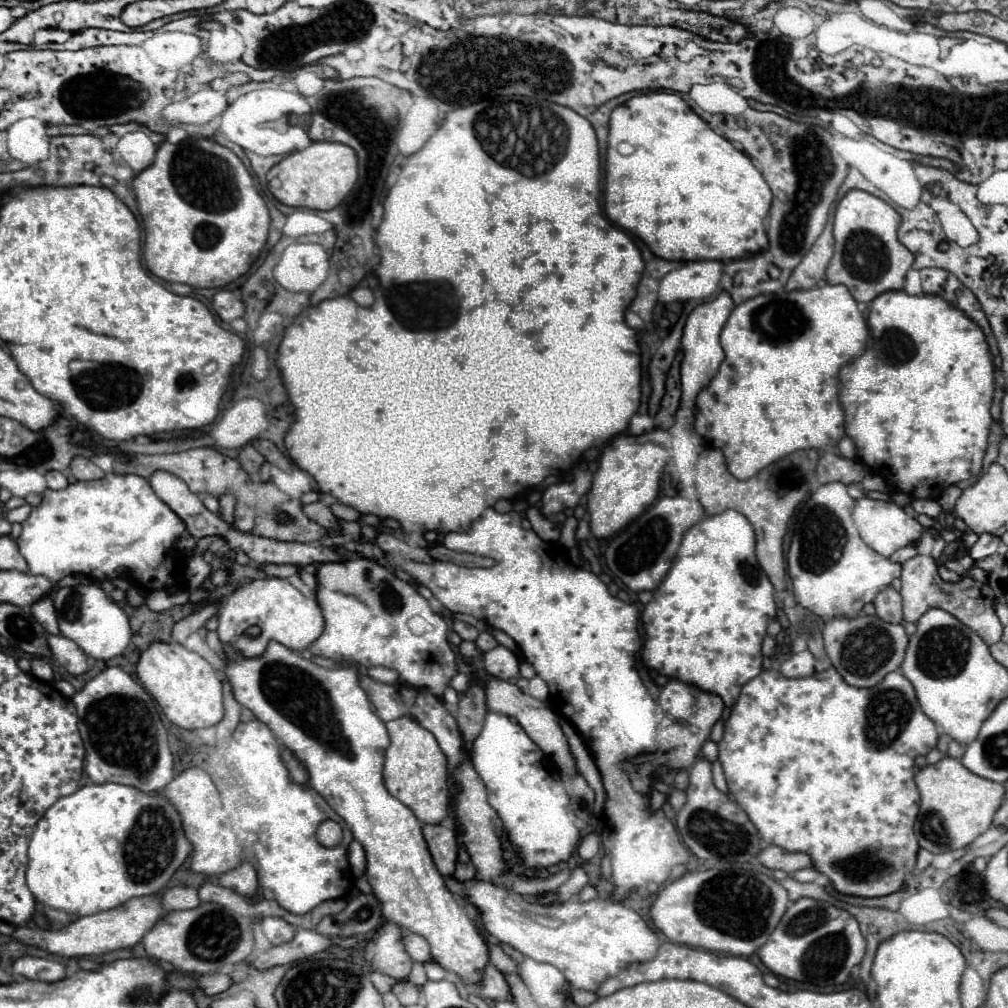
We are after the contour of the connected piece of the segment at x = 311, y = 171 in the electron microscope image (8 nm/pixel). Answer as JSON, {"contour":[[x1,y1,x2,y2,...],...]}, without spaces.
{"contour":[[314,141,310,147,290,153,278,165,268,171,268,189,270,193,288,207,306,207,316,211,334,209,354,187,358,179,358,161,356,153,340,143]]}

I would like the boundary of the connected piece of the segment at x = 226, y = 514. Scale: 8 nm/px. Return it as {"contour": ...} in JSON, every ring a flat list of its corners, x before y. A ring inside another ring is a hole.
{"contour":[[220,495,220,517,228,525,234,523,234,505,236,505,236,499,232,495]]}

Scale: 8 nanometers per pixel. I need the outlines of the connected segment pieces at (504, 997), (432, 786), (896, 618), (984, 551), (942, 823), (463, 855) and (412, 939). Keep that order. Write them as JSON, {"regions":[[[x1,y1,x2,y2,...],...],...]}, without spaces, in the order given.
{"regions":[[[494,965,486,967,484,981,478,991,482,997,488,997,492,1001,514,1001,514,997,510,997,510,985,506,985,506,977]],[[402,717,390,723,390,747,384,761,384,785,414,811,422,825,438,825,450,813,448,781,446,781,446,757,440,751,434,735,414,723,410,717]],[[890,585,874,599,876,615,886,623,902,623,902,597]],[[984,533,984,535,980,535,980,539,976,541,976,545,970,549,970,557,978,561,978,559,984,559,984,557,996,553,998,543,1000,543,998,537,994,537,994,535,986,535,986,533]],[[944,757,936,765,922,767,914,779,922,797,914,831,920,847,930,853,968,847,992,825,994,813,1004,801,1004,785,970,773,958,759,952,757]],[[460,847,460,857,458,857,456,871,454,871,454,879,458,879,458,881,468,881,468,879,474,879,474,875,476,875,476,869,474,869,474,865,470,863,468,853]],[[404,933,402,941,404,941,404,945,406,945,406,953,410,953,412,961,420,961,420,963,424,963,426,959,430,959,430,947,428,947,428,943,426,943,424,937,414,935,414,933]]]}

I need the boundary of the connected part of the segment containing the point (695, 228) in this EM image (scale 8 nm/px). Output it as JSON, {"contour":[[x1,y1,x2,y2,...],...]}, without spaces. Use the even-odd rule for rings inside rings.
{"contour":[[644,93,610,113,606,149,604,211,612,223,640,237,656,257,668,261,730,261,766,251,764,217,772,193,762,173,726,137,714,133,676,93]]}

